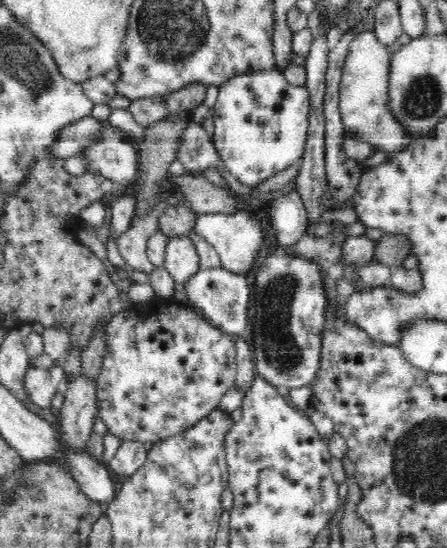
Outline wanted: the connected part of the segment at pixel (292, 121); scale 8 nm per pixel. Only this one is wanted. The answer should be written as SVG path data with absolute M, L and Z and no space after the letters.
M275 68L257 74L239 74L218 86L218 98L213 107L213 142L224 169L245 186L255 186L274 177L299 162L308 137L310 95L304 86L291 85Z

